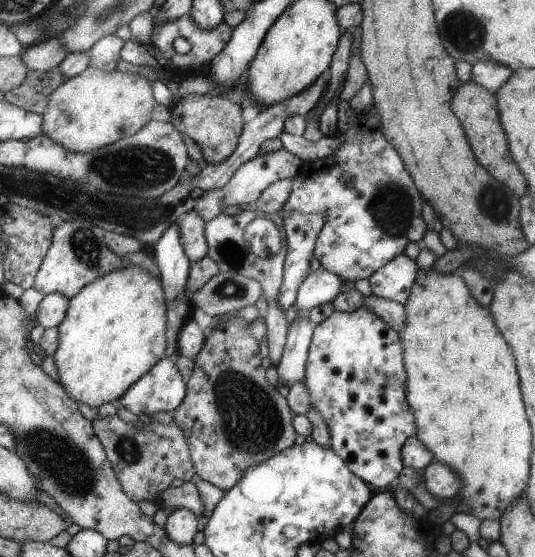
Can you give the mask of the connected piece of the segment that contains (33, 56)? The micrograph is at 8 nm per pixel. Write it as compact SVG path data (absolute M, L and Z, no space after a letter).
M49 36L31 47L25 48L20 60L29 71L45 73L56 68L66 56L55 36Z

